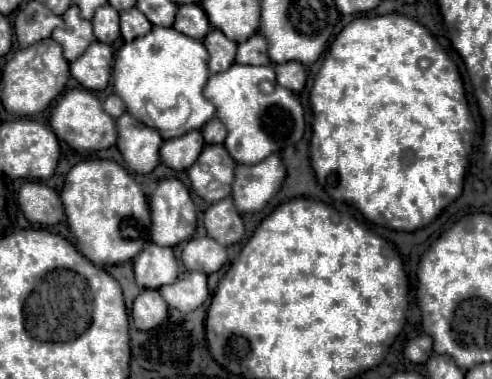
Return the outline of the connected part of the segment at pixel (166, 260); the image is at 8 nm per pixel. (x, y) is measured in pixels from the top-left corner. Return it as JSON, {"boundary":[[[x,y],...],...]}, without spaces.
{"boundary":[[[148,243],[134,259],[136,283],[146,289],[160,289],[162,285],[174,283],[178,277],[178,263],[170,247]]]}

